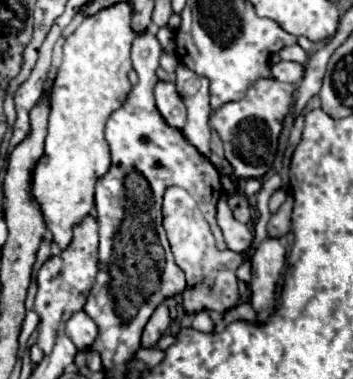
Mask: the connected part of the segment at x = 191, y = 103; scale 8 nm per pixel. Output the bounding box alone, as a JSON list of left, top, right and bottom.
[176,64,212,156]

